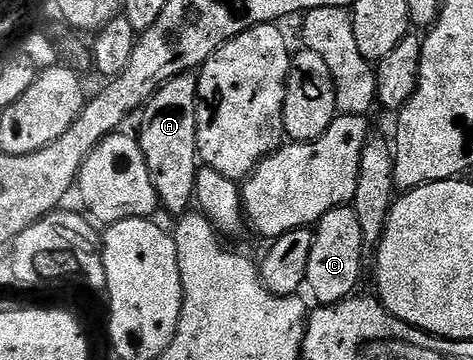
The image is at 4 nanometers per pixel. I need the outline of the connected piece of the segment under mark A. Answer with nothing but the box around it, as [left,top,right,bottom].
[136,72,200,218]

